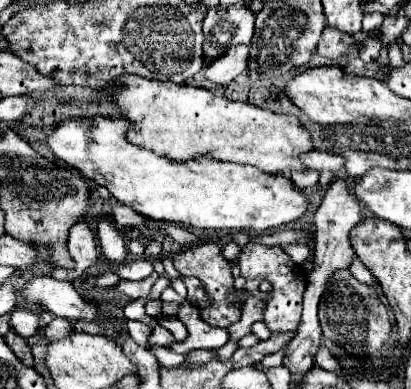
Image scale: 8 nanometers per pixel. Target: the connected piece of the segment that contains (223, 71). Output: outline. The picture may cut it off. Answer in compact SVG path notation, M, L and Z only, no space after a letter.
M237 46L235 50L227 50L223 56L211 60L211 64L203 68L205 78L217 86L227 86L241 72L247 70L247 58L249 46Z

